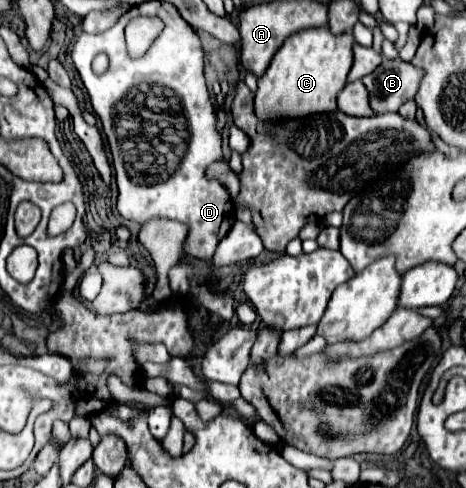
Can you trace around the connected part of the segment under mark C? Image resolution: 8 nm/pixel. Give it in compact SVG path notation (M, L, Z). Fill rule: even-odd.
M309 27L289 35L267 71L259 77L255 113L259 117L267 117L267 113L271 117L303 117L303 113L335 111L335 97L347 83L347 73L353 65L353 45L353 31L335 35L329 27Z

